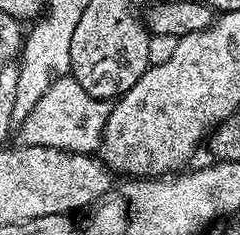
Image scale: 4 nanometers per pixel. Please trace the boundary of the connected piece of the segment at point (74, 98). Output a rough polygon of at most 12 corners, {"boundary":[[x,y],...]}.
{"boundary":[[57,78],[19,124],[22,146],[92,155],[110,103]]}

